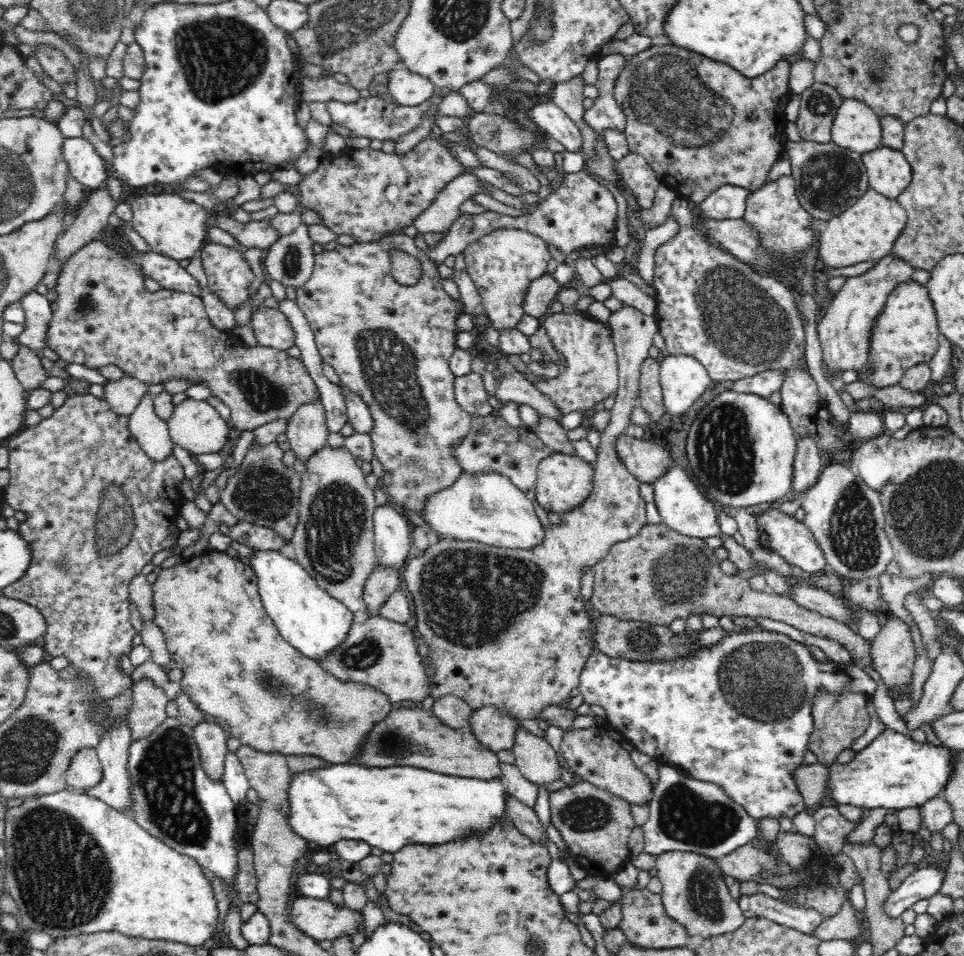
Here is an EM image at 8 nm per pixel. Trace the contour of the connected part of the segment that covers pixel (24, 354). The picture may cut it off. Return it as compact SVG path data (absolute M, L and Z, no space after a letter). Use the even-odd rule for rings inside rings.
M22 345L16 355L9 360L16 378L28 392L31 392L33 389L38 389L49 377L46 369L42 366L43 363L41 360L36 355L36 350Z

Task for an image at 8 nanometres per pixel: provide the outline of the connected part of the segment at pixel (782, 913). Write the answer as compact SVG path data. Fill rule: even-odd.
M764 893L742 895L738 901L746 919L766 918L787 928L811 935L825 918L812 907L790 905Z

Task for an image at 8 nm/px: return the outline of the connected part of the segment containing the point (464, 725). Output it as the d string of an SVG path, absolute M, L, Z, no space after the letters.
M444 695L435 699L430 714L437 717L449 728L468 730L468 727L471 726L473 709L464 699L457 696Z

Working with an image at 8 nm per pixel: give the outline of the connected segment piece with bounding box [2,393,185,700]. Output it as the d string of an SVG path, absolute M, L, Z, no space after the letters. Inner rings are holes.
M76 394L76 396L72 396L72 398L66 398L66 401L64 404L54 410L53 414L45 418L36 424L36 426L30 426L30 428L25 428L23 431L20 431L15 438L12 438L12 440L8 440L8 444L5 445L8 449L9 453L9 464L7 466L9 473L10 473L10 479L6 486L3 488L3 494L5 494L5 499L3 499L3 502L8 503L12 508L16 510L22 510L27 515L27 519L22 522L19 525L18 533L30 543L30 549L32 549L32 560L30 560L30 566L28 566L28 570L24 572L24 576L20 578L20 580L16 580L14 584L10 584L10 586L2 589L2 594L4 596L8 596L10 598L14 598L16 600L24 601L28 604L31 604L32 606L38 607L39 611L42 613L42 616L45 618L45 622L47 623L47 627L44 633L44 655L47 659L51 660L53 658L56 658L58 656L65 656L66 660L68 660L69 664L72 664L72 667L78 671L78 675L82 677L82 679L90 679L92 681L92 685L94 685L94 689L96 689L96 695L99 700L108 700L108 698L114 698L114 696L122 695L130 686L133 685L133 680L131 676L126 676L124 672L121 672L120 668L118 667L119 660L121 656L124 655L130 655L131 651L133 649L133 638L134 635L138 630L136 630L133 627L133 624L130 620L130 611L128 610L128 606L130 606L131 598L129 595L129 584L131 583L131 580L136 575L140 575L140 571L142 568L144 568L145 564L148 564L151 562L152 557L156 554L156 552L160 552L160 550L164 550L166 548L169 548L170 546L174 545L176 540L173 540L171 537L171 533L179 528L176 526L176 520L180 516L179 512L179 504L184 500L180 493L180 489L178 486L180 486L180 482L184 480L184 471L182 469L182 465L180 462L174 457L174 455L168 456L166 460L162 460L162 462L156 462L155 460L152 460L146 453L144 453L144 450L138 445L138 441L133 437L133 434L128 430L128 416L117 416L117 414L110 408L110 405L107 403L106 399L98 399L98 397L90 394L82 394L80 396L79 394Z

